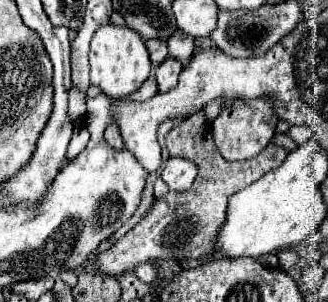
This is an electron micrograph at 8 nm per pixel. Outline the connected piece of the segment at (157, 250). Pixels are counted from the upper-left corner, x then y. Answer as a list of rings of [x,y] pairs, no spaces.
[[[203,112],[185,118],[179,126],[175,126],[166,136],[166,147],[171,158],[187,158],[197,168],[199,174],[189,192],[177,194],[167,192],[161,200],[155,200],[151,212],[121,240],[115,242],[113,248],[97,254],[97,272],[105,276],[119,278],[135,266],[149,260],[199,260],[213,250],[215,232],[225,222],[227,200],[235,192],[243,190],[251,182],[259,180],[269,170],[275,170],[285,160],[287,152],[269,144],[261,154],[243,162],[225,160],[213,144],[211,126],[205,122]]]

